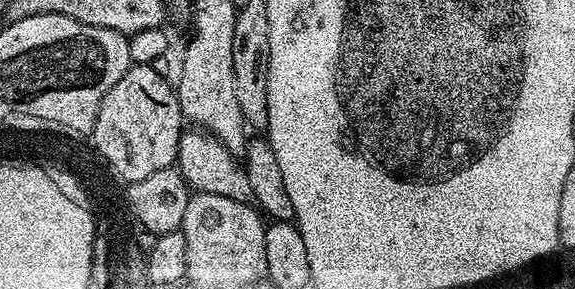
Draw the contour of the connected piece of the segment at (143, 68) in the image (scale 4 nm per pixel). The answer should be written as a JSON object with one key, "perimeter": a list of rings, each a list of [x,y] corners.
{"perimeter":[[[138,63],[129,67],[106,93],[96,129],[100,151],[109,154],[107,162],[114,166],[125,184],[142,181],[158,169],[173,166],[178,153],[180,136],[186,120],[178,105],[175,86],[167,78],[154,73],[149,64]]]}

